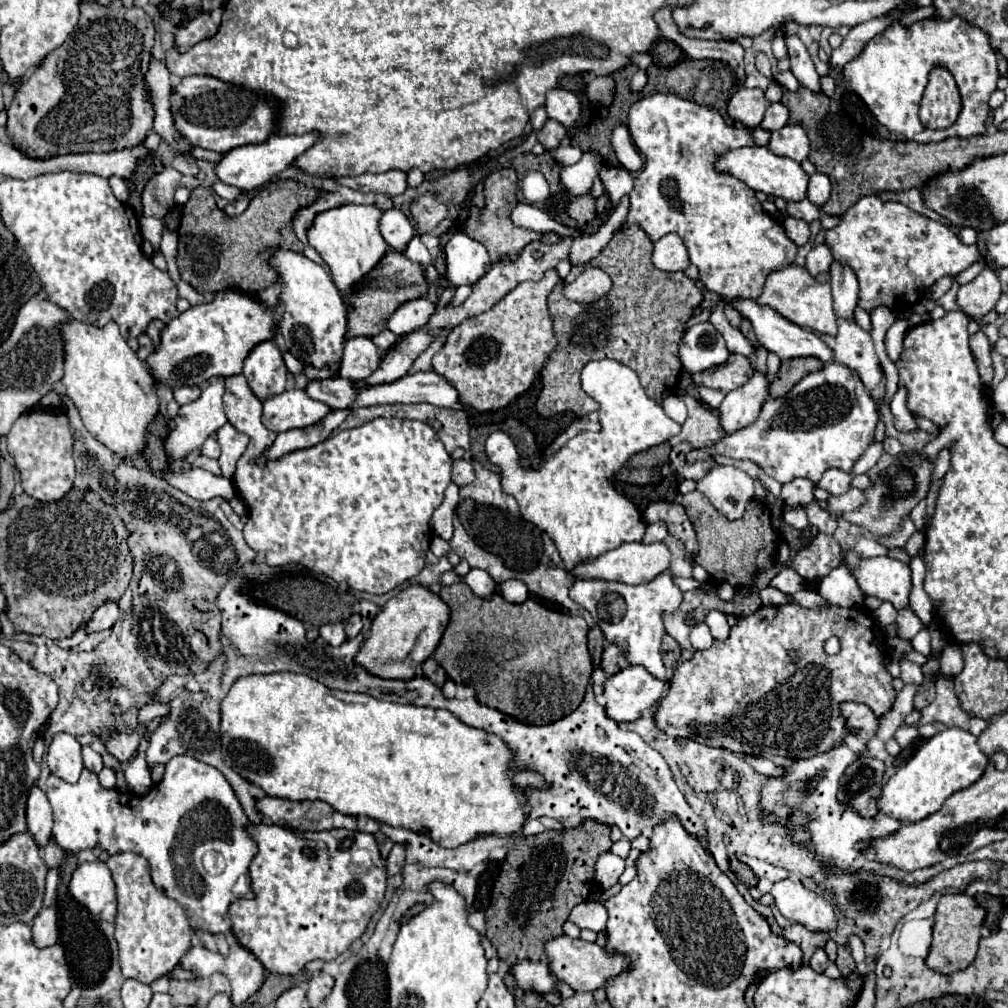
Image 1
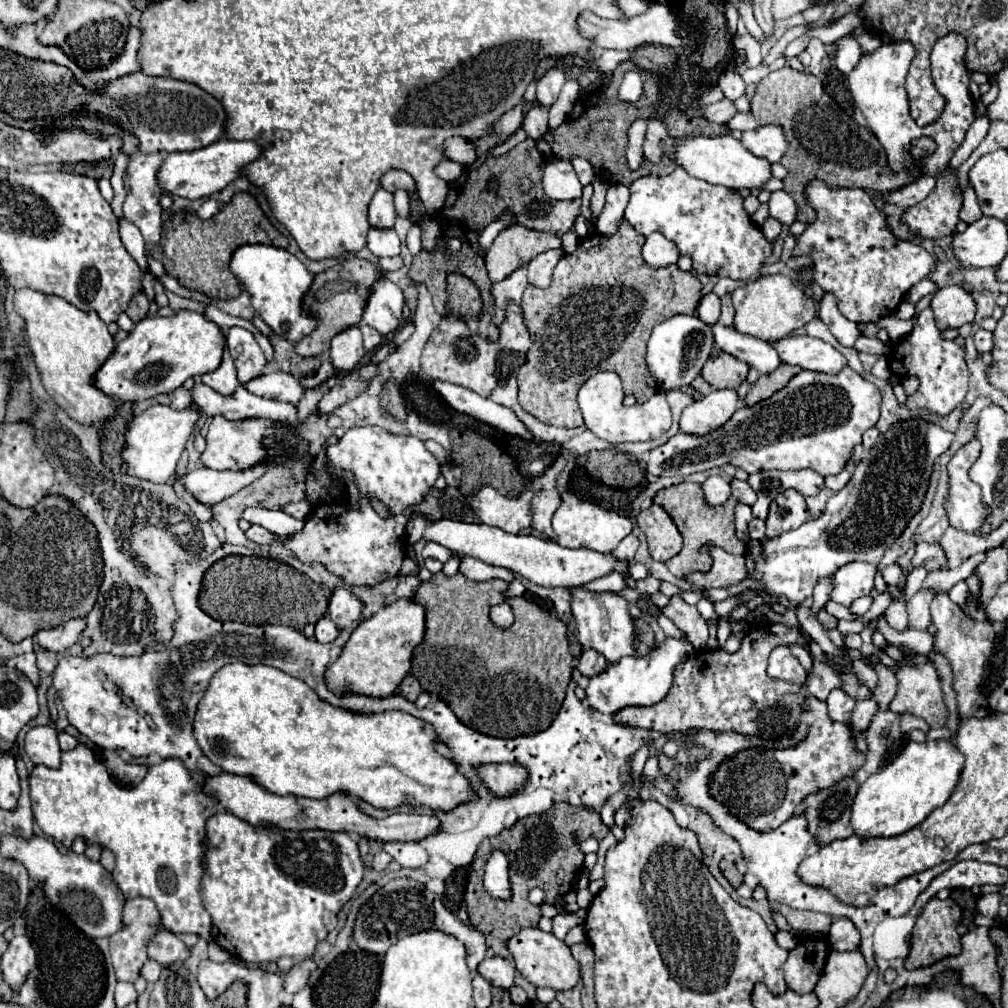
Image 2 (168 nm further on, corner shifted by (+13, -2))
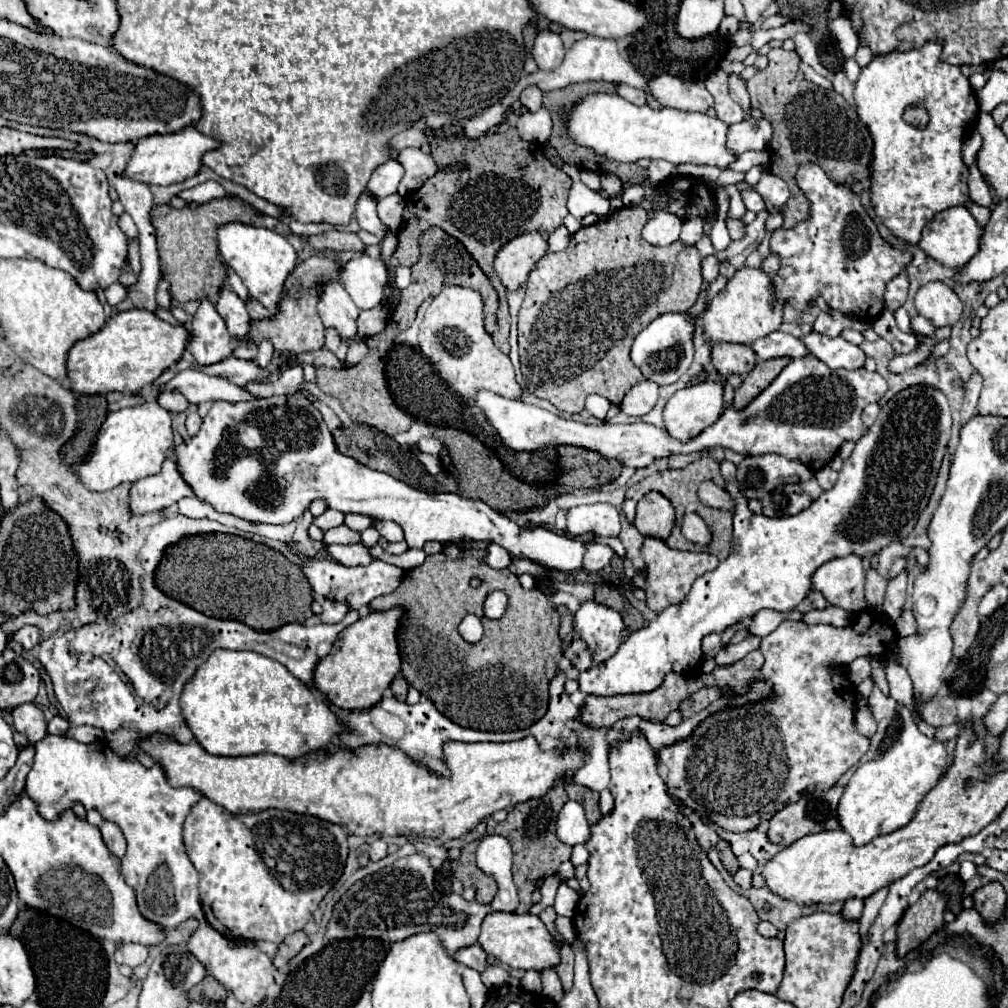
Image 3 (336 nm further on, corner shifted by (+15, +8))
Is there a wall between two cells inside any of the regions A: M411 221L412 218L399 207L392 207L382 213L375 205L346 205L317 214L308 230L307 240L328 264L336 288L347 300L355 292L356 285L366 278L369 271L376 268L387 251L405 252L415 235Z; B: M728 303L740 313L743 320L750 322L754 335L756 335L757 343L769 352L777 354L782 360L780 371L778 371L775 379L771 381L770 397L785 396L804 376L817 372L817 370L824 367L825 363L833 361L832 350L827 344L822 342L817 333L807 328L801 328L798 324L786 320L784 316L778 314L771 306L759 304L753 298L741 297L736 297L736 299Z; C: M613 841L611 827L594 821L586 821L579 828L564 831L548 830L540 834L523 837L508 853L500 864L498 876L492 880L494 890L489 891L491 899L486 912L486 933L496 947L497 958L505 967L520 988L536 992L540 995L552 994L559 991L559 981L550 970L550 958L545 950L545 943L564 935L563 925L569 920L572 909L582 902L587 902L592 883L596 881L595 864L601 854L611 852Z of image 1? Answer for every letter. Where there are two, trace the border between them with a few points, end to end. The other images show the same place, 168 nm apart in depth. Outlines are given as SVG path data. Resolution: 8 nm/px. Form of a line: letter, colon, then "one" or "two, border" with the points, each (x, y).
A: two, border (382, 213), (379, 218), (378, 228), (383, 240), (390, 249)
B: two, border (782, 361), (789, 357), (814, 356), (824, 363)
C: two, border (548, 963), (523, 959), (517, 962), (509, 971)

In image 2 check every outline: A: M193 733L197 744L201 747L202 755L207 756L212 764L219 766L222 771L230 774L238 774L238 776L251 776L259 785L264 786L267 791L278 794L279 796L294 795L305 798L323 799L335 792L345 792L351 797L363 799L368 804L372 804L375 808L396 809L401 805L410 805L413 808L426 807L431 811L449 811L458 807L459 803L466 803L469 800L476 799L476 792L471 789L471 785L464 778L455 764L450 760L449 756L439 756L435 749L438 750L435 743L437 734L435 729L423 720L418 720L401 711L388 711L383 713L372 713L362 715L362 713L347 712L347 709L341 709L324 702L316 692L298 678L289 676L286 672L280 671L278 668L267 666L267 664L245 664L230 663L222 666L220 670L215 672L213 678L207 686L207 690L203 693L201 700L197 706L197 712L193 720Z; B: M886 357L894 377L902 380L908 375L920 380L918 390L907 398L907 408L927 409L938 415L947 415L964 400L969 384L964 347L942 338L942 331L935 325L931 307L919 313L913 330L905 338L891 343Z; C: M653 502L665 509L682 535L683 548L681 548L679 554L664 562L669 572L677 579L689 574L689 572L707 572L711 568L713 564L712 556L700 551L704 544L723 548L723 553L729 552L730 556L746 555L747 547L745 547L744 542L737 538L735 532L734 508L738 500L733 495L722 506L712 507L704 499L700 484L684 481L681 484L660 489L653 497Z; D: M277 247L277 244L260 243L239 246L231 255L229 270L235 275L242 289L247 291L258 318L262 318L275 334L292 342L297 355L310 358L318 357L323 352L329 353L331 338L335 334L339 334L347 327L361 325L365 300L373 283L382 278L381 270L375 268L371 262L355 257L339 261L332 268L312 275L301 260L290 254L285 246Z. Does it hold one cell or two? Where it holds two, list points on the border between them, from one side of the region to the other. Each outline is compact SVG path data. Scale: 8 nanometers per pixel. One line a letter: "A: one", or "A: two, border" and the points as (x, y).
A: one
B: one
C: one
D: two, border (314, 275), (302, 297), (301, 307), (316, 319), (317, 325), (309, 334), (293, 344)

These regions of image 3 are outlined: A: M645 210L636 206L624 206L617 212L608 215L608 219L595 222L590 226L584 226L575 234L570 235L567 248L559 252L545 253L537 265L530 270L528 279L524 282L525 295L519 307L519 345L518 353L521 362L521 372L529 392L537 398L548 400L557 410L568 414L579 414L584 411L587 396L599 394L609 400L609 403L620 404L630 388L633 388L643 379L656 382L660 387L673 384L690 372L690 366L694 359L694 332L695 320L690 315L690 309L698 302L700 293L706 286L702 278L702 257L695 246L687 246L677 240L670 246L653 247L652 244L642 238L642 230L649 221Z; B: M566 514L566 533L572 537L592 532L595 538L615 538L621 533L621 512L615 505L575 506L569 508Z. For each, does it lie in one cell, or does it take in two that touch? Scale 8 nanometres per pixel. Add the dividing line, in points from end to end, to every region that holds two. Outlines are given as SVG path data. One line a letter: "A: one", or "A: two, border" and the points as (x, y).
A: two, border (689, 311), (677, 310), (661, 313), (634, 338), (629, 353), (630, 359), (644, 378)
B: one

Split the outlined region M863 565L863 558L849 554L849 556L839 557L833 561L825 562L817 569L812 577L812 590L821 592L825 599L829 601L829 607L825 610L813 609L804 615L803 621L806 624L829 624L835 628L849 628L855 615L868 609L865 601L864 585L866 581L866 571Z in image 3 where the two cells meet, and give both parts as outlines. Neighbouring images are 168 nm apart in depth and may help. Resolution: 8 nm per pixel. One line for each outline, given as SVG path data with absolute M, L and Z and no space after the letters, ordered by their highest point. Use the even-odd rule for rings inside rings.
M849 554L825 562L812 577L812 590L821 592L830 605L839 606L853 615L868 609L864 585L866 571L863 558Z
M829 605L825 610L811 610L802 619L806 624L829 624L835 628L849 628L851 621L855 619L855 615L839 608L839 606Z

